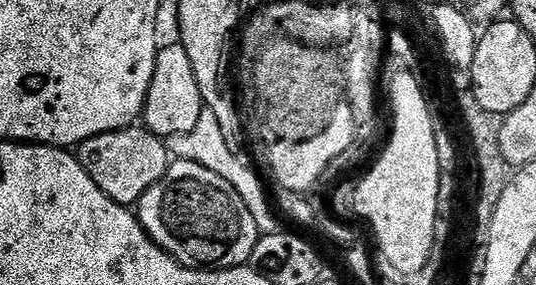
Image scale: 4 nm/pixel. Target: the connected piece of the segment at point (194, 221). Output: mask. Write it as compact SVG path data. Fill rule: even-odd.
M172 160L165 175L137 202L143 230L187 269L237 269L248 264L260 229L228 181L200 163Z

